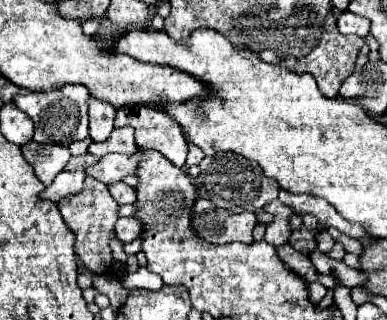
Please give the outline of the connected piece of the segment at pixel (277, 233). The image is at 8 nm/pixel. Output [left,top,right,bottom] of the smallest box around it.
[265,199,291,247]

